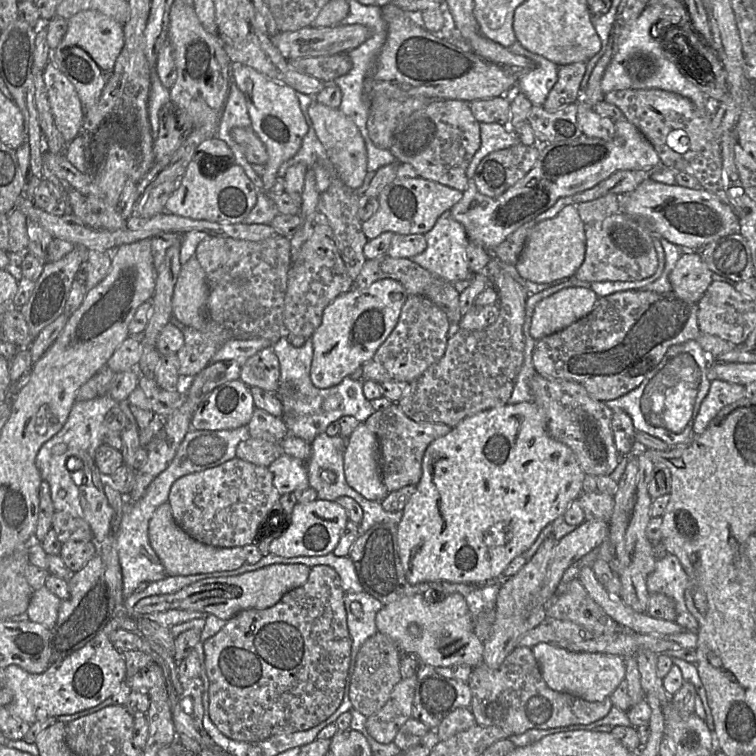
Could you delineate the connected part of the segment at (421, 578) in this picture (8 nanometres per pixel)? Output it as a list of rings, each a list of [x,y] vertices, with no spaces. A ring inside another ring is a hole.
[[[521,402],[482,411],[463,419],[449,433],[433,441],[426,449],[422,460],[422,476],[416,491],[403,509],[403,516],[397,525],[398,553],[407,581],[410,584],[447,581],[483,585],[502,578],[502,573],[510,562],[521,556],[535,542],[540,532],[564,515],[570,504],[583,493],[585,473],[580,468],[572,450],[555,441],[548,433],[546,416],[534,402]]]

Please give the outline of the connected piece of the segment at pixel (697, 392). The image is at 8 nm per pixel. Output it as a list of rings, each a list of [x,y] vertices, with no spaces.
[[[696,340],[672,346],[639,387],[604,403],[612,411],[623,410],[629,414],[635,432],[647,433],[670,447],[682,445],[692,437],[695,418],[709,391],[709,358]]]

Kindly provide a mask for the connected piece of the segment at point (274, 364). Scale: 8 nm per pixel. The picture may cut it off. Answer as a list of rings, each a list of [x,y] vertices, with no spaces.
[[[264,348],[251,356],[241,367],[239,379],[249,387],[277,393],[280,365],[273,348]]]

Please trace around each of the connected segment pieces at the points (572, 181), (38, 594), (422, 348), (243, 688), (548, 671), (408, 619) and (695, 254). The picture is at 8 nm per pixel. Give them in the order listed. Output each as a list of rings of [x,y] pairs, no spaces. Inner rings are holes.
[[[624,117],[613,123],[614,136],[610,140],[581,134],[575,139],[542,144],[532,169],[498,197],[481,194],[474,179],[468,179],[463,197],[450,209],[453,218],[464,226],[470,241],[492,250],[560,198],[589,189],[618,170],[659,168],[660,159],[653,145],[633,124]]]
[[[45,586],[34,591],[26,611],[29,620],[51,630],[56,624],[61,601]]]
[[[408,295],[399,320],[374,356],[363,365],[363,377],[377,383],[411,382],[445,353],[450,321],[442,308],[424,295]]]
[[[314,566],[307,581],[284,594],[275,605],[241,611],[204,642],[209,715],[221,733],[236,741],[256,743],[276,734],[306,731],[338,709],[351,656],[344,595],[340,576],[332,567]]]
[[[538,643],[532,647],[532,651],[549,688],[572,694],[589,702],[602,701],[609,697],[625,679],[625,658],[617,655],[573,652],[547,643]]]
[[[431,592],[430,599],[438,601],[428,603],[422,594],[415,594],[384,605],[375,616],[377,631],[389,637],[403,655],[414,655],[420,664],[432,667],[466,664],[474,668],[483,663],[483,642],[474,633],[465,598],[459,593],[440,598]],[[412,623],[420,627],[419,637],[409,633],[408,627]]]
[[[684,251],[669,274],[672,290],[696,304],[713,281],[699,251]]]

